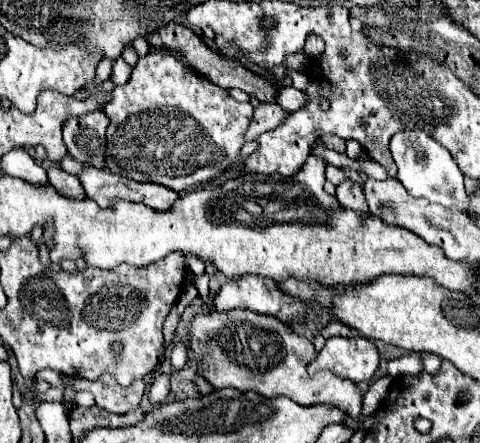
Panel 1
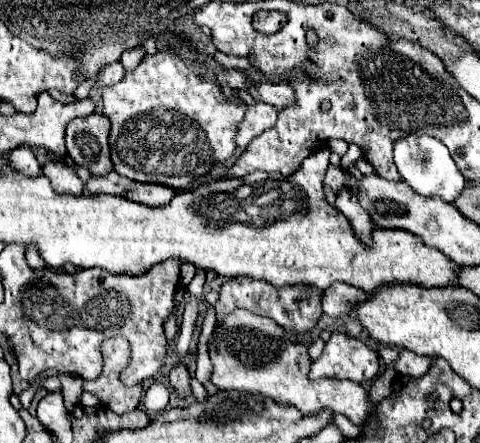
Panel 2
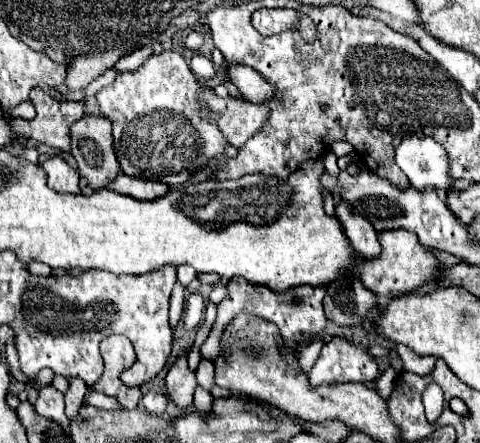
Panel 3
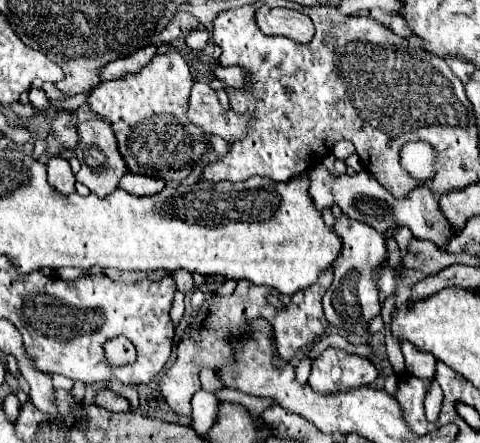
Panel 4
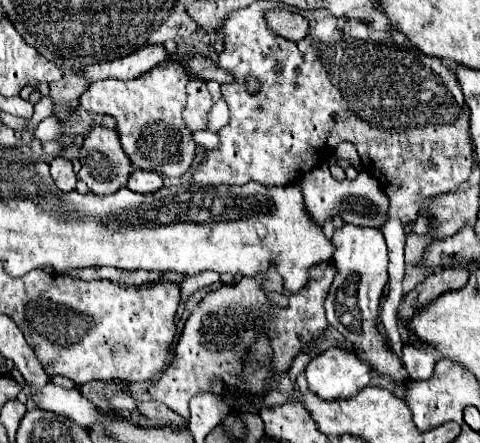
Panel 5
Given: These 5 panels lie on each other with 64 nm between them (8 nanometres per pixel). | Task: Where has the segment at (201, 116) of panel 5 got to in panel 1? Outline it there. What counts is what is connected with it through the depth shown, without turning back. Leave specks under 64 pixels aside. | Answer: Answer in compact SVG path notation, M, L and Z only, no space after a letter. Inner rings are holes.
M262 102L260 106L256 106L256 110L252 114L252 120L250 120L250 126L248 126L246 134L244 134L244 140L252 142L262 132L278 128L278 124L284 122L284 116L286 116L286 112L278 104L274 104L274 102Z

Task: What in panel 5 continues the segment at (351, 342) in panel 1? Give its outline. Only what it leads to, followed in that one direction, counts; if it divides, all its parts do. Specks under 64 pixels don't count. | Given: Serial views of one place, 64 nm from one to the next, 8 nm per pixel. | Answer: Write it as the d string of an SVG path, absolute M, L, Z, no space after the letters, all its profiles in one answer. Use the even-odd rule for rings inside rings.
M328 348L304 370L308 390L322 400L352 398L370 384L372 370L352 350Z

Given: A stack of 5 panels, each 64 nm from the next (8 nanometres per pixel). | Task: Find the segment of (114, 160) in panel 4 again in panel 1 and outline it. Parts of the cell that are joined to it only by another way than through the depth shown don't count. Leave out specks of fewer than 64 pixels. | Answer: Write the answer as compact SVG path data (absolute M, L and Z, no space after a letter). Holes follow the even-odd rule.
M102 110L72 118L64 124L64 144L68 154L80 164L106 168L106 128L110 120Z

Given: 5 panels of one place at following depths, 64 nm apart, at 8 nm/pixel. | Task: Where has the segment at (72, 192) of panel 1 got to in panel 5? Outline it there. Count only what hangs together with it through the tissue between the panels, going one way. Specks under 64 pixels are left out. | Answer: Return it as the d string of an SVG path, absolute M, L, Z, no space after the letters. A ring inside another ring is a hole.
M54 158L50 162L50 174L52 174L52 180L56 182L56 186L62 190L62 192L72 192L76 188L76 172L72 168L72 162L66 160L66 158Z

